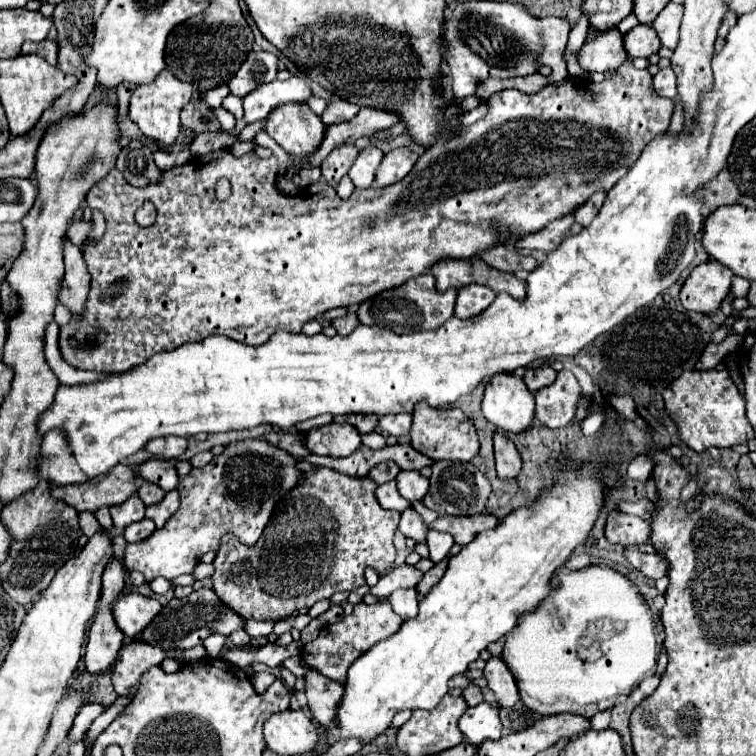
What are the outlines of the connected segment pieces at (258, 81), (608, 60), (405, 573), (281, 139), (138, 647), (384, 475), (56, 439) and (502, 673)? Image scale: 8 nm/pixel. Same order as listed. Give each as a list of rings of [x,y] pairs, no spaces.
[[[259,51],[259,53],[249,53],[247,61],[241,65],[241,69],[229,79],[229,91],[235,97],[245,97],[251,91],[255,91],[259,85],[265,85],[275,79],[277,73],[277,57]]]
[[[619,29],[591,31],[579,49],[579,65],[585,71],[615,71],[627,59],[623,35]]]
[[[401,565],[401,567],[395,567],[395,569],[387,571],[383,577],[379,577],[379,583],[371,589],[371,595],[383,599],[383,597],[391,595],[395,589],[415,587],[421,579],[423,579],[423,573],[417,567]]]
[[[279,105],[279,109],[267,117],[265,131],[291,157],[313,155],[325,139],[325,125],[309,105]]]
[[[133,639],[125,643],[117,655],[117,661],[111,673],[117,695],[127,695],[129,687],[135,685],[149,667],[161,665],[163,659],[165,659],[165,653],[159,647],[143,643],[141,639]]]
[[[383,461],[383,463],[375,465],[375,467],[369,471],[369,477],[371,477],[377,485],[383,485],[383,483],[395,479],[395,477],[399,475],[399,471],[401,471],[401,469],[399,469],[397,463],[393,463],[393,461]]]
[[[55,427],[43,435],[37,473],[39,473],[39,479],[53,481],[55,485],[89,481],[89,477],[77,467],[69,441],[67,441],[63,429],[59,429],[59,427]]]
[[[491,657],[483,669],[483,677],[487,679],[487,687],[495,693],[499,707],[513,707],[519,701],[515,679],[507,673],[507,665],[503,665],[501,659]]]

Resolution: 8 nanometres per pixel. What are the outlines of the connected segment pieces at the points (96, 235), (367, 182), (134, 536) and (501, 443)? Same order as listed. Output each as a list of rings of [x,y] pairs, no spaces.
[[[94,210],[92,212],[92,217],[94,221],[94,227],[93,230],[88,235],[87,239],[90,242],[95,242],[104,235],[106,229],[106,223],[105,223],[105,217],[100,211]]]
[[[369,145],[369,147],[361,149],[357,161],[353,163],[353,167],[349,171],[349,177],[355,183],[355,187],[367,189],[367,187],[373,185],[375,173],[381,165],[381,159],[383,159],[383,151],[377,149],[375,145]]]
[[[143,519],[143,521],[131,523],[131,525],[125,529],[125,541],[127,541],[127,543],[137,543],[137,541],[141,541],[141,539],[147,539],[153,531],[155,531],[155,523],[153,523],[151,519]]]
[[[495,433],[495,461],[497,461],[497,475],[501,481],[511,481],[521,471],[521,457],[517,447],[511,439],[507,439],[503,433]]]

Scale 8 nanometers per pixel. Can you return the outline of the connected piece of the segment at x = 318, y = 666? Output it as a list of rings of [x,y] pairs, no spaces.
[[[381,601],[375,605],[359,603],[359,605],[355,605],[355,609],[349,617],[343,617],[339,623],[323,627],[321,633],[317,635],[317,639],[303,645],[303,649],[301,649],[303,661],[307,663],[307,667],[319,671],[321,675],[329,677],[331,681],[345,685],[347,669],[353,665],[353,661],[357,661],[375,643],[391,637],[395,631],[399,631],[401,625],[403,625],[401,617],[393,613],[393,609],[387,601]]]

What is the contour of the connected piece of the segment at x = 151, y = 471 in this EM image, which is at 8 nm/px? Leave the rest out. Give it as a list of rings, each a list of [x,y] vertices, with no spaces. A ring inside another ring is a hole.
[[[149,459],[147,463],[135,467],[135,473],[155,485],[159,485],[165,491],[177,489],[179,485],[179,475],[175,471],[175,465],[169,461],[157,461],[157,459]]]

